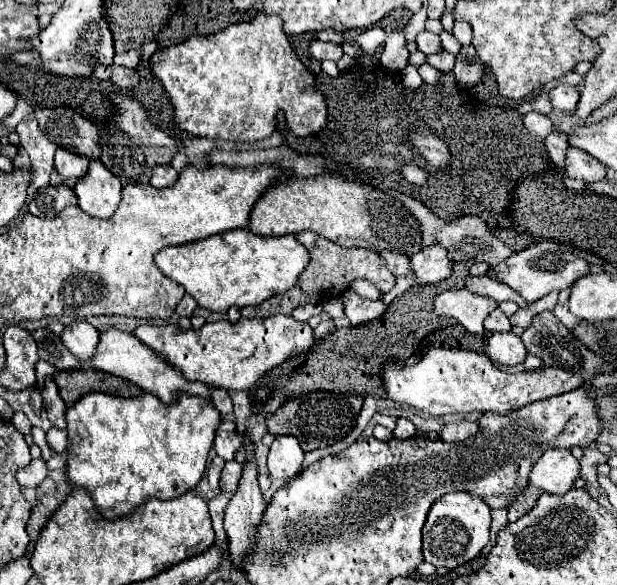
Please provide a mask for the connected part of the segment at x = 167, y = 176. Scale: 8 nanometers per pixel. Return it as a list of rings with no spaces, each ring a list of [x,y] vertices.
[[[156,166],[152,170],[150,184],[154,188],[170,188],[176,184],[176,180],[178,180],[178,172],[172,166]]]

